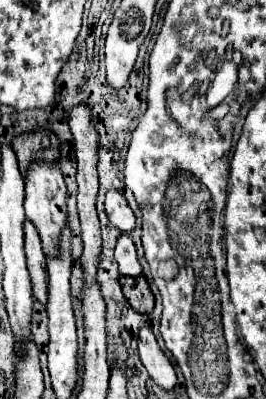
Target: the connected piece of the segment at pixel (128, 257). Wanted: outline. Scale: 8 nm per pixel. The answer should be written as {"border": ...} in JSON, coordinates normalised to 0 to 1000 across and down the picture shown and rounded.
{"border":[[[459,589],[436,609],[436,629],[429,629],[429,644],[451,664],[451,689],[481,689],[481,694],[519,694],[534,684],[534,669],[526,669],[526,654],[519,654],[519,639],[511,639],[511,619],[489,599],[489,589]]]}

